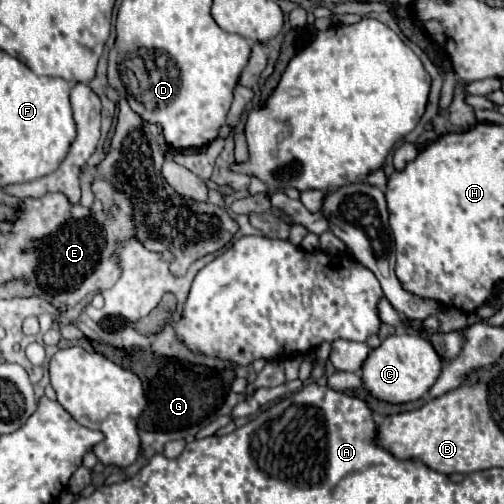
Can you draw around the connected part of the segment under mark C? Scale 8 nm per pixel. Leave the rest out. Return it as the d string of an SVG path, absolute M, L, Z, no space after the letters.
M402 332L388 336L386 340L382 340L378 348L370 352L370 356L362 366L362 380L372 396L384 402L402 404L420 400L438 380L440 372L442 372L442 358L434 350L432 342L420 334Z

